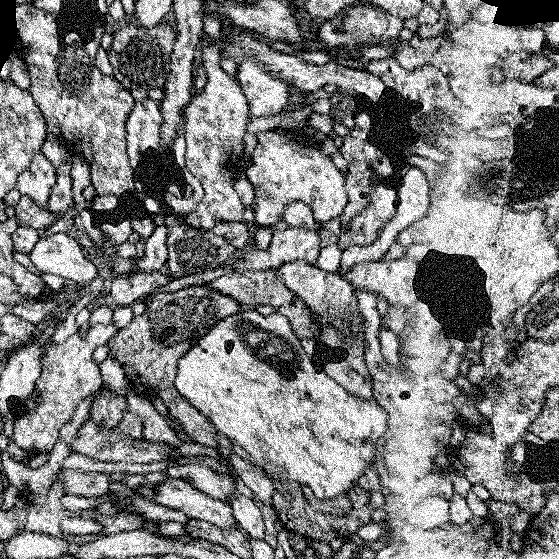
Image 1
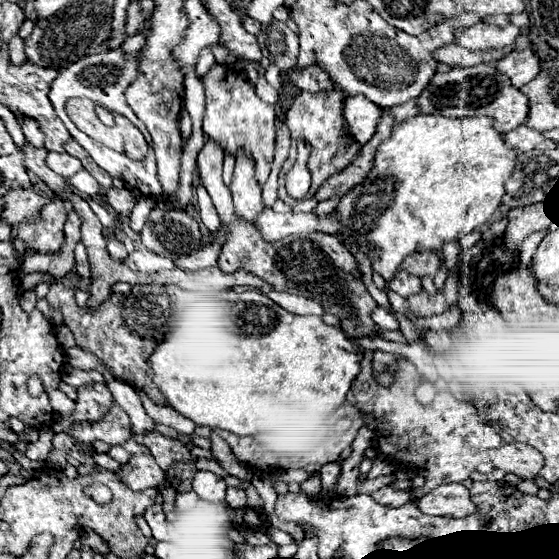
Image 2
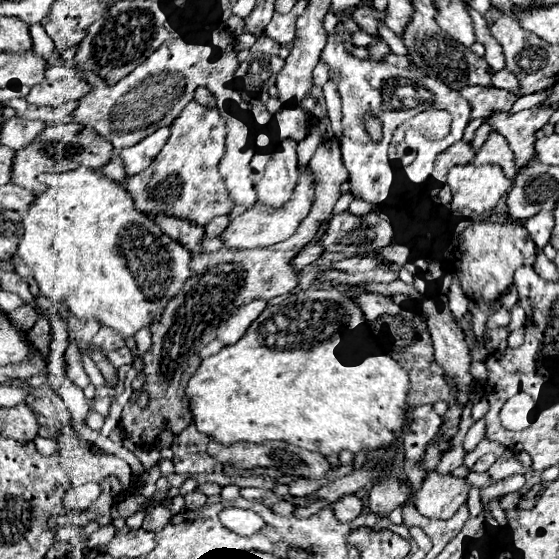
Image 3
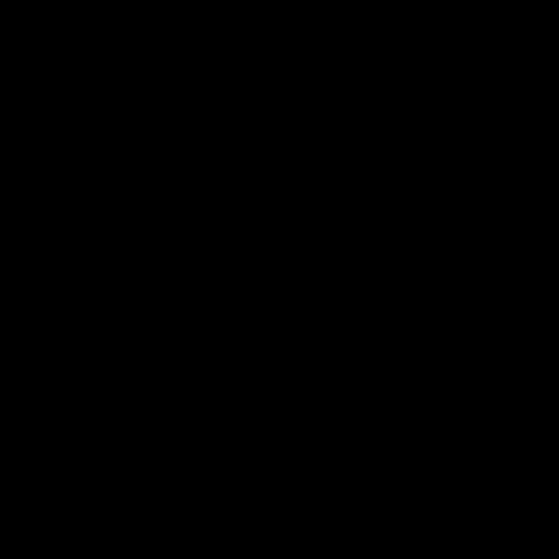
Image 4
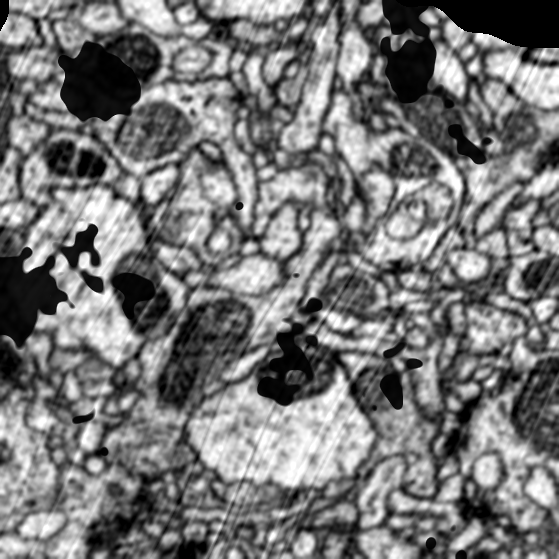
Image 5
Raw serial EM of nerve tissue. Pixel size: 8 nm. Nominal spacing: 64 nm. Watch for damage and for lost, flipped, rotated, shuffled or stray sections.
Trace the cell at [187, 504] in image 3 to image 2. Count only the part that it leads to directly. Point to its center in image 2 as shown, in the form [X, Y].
[329, 472]

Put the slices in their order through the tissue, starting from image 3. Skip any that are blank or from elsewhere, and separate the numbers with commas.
3, 5, 2, 1

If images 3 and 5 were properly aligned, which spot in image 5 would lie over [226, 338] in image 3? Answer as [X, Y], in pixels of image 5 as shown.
[232, 377]

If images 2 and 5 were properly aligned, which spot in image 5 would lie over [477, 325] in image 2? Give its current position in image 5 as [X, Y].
[21, 408]

